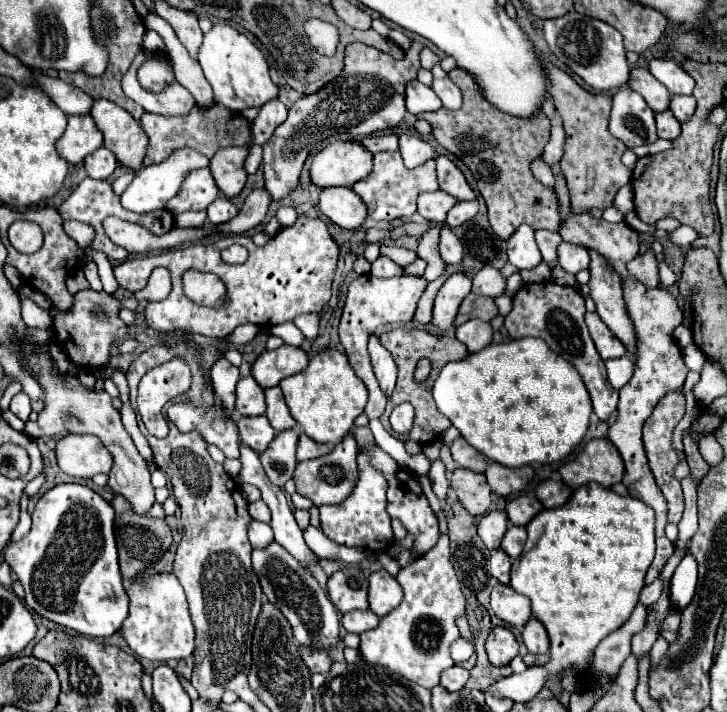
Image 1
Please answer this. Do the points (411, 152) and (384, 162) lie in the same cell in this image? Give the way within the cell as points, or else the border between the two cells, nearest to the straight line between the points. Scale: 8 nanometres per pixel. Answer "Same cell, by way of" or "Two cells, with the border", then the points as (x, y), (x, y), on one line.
Two cells, with the border (398, 150), (401, 154), (401, 157), (403, 158), (405, 167), (408, 168), (415, 168), (421, 166), (428, 160), (434, 159)

